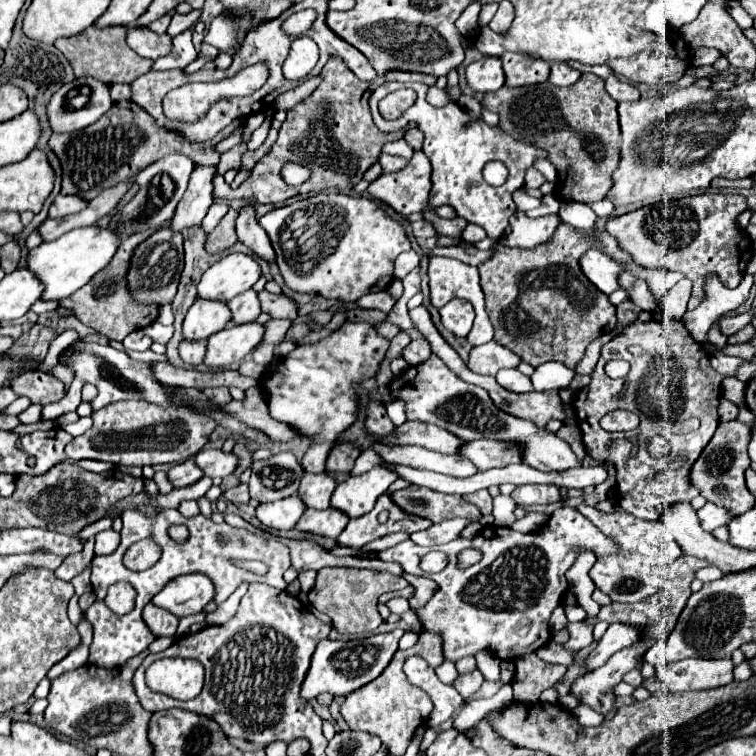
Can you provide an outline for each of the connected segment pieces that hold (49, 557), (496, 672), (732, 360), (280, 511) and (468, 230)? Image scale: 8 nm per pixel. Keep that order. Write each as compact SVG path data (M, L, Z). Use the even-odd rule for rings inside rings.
M35 551L37 557L35 561L39 561L39 565L45 565L45 567L57 567L59 561L63 563L65 557L59 557L59 555L53 555L53 553L45 553L45 551Z
M480 651L475 656L477 668L486 680L501 682L500 659L491 652Z
M716 352L710 356L711 366L719 373L726 376L734 376L743 359Z
M291 495L279 501L261 503L257 507L257 519L269 529L293 529L305 509L303 501L297 495Z
M469 223L463 231L461 231L461 241L465 241L465 243L477 243L477 241L481 241L481 239L485 239L487 235L485 235L485 229L483 227L479 227L479 225L473 225L473 223Z

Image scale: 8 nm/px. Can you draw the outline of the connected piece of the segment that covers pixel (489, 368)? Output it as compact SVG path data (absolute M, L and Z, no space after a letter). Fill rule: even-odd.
M489 341L485 345L473 347L469 353L467 367L479 375L497 375L499 369L505 367L517 367L521 363L521 357L511 353L507 347Z

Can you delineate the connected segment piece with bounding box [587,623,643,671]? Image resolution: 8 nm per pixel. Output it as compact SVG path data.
M623 623L609 625L609 629L605 631L605 635L597 643L597 647L591 651L591 655L587 659L587 667L591 671L601 667L613 653L637 643L641 637L643 637L643 633L639 633L639 629L635 629L631 625L623 625Z

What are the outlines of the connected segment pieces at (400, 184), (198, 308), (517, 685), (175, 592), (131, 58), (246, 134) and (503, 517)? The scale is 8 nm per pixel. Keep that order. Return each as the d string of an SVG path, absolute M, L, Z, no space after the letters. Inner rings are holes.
M415 151L409 165L397 173L385 173L369 185L369 195L391 205L401 215L427 209L431 189L431 163L423 151Z
M195 301L183 321L183 339L209 339L227 327L231 311L223 301Z
M536 652L518 657L515 665L515 677L511 681L511 687L515 693L515 701L521 701L521 703L539 701L539 695L553 687L567 670L563 665L543 661Z
M203 573L179 575L171 579L167 587L159 595L153 597L153 603L171 611L173 615L187 617L201 613L209 601L215 597L215 585Z
M91 25L75 37L63 37L55 41L55 47L69 59L71 67L75 69L75 77L91 75L103 83L131 83L143 73L147 73L153 61L143 59L135 51L131 51L125 37L127 37L127 27L99 29L97 25Z
M262 111L253 113L248 116L247 125L243 132L243 142L248 143L250 140L251 134L263 123L265 117Z
M497 495L493 499L493 517L495 517L495 525L503 525L503 527L511 527L517 517L513 515L515 511L515 501L509 495Z

